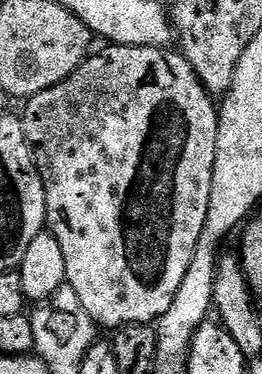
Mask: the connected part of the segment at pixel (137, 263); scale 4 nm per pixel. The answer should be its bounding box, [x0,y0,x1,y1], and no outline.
[22,44,220,330]

